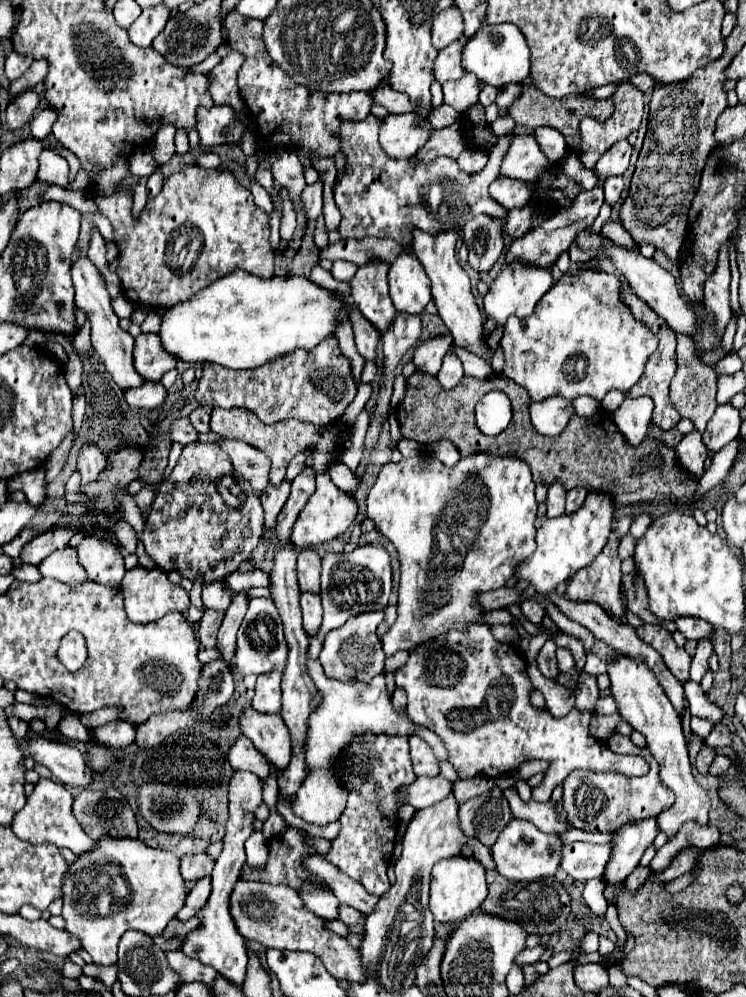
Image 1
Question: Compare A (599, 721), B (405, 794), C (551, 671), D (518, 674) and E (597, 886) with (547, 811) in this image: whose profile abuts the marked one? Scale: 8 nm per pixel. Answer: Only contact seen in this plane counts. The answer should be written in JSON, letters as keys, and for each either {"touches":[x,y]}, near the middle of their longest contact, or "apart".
{"A":"apart","B":"apart","C":"apart","D":{"touches":[540,801]},"E":"apart"}

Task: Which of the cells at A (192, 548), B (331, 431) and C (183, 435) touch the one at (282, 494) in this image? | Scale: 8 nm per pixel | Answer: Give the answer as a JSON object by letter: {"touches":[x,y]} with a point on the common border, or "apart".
{"A":{"touches":[263,511]},"B":{"touches":[276,485]},"C":"apart"}

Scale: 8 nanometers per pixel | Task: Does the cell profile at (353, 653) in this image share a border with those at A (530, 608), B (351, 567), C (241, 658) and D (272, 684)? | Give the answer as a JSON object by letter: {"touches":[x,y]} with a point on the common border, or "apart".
{"A":"apart","B":{"touches":[342,625]},"C":"apart","D":"apart"}

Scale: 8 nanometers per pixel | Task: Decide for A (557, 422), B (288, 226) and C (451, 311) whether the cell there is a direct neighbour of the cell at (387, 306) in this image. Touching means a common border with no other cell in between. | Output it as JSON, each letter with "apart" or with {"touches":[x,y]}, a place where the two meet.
{"A":"apart","B":"apart","C":"apart"}

